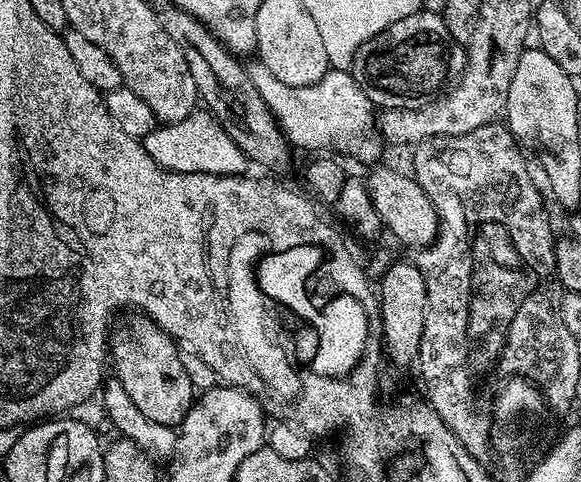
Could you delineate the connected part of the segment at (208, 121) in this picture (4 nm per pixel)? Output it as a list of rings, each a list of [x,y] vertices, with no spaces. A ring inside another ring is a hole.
[[[196,110],[188,118],[175,124],[158,126],[140,140],[142,149],[168,172],[241,176],[247,171],[248,161],[240,147],[206,110]]]

